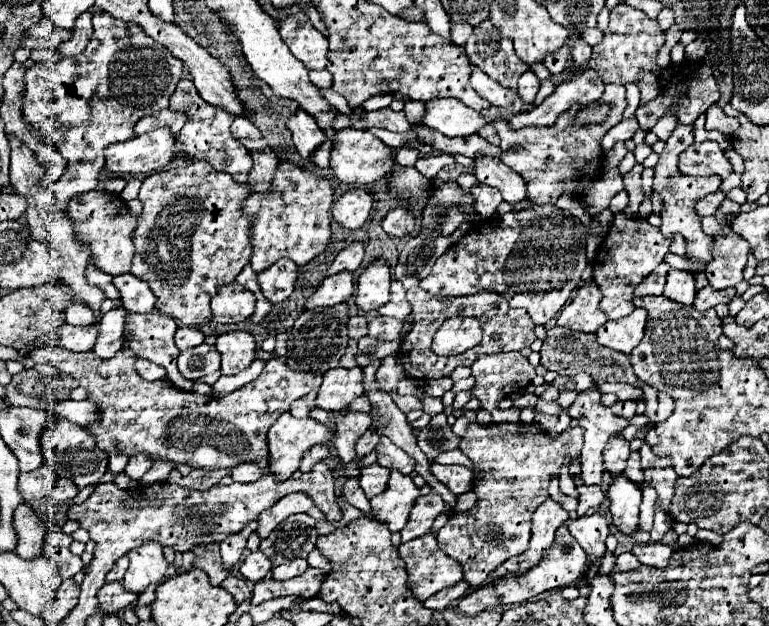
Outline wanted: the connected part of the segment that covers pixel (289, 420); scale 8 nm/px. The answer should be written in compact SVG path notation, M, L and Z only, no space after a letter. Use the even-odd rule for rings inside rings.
M283 413L269 429L269 463L277 479L289 479L301 465L303 453L317 443L329 443L333 429L307 417L297 419Z

